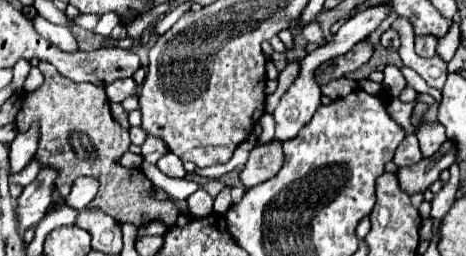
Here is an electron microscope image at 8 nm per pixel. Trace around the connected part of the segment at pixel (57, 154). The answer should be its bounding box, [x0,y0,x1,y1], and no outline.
[16,62,178,226]

